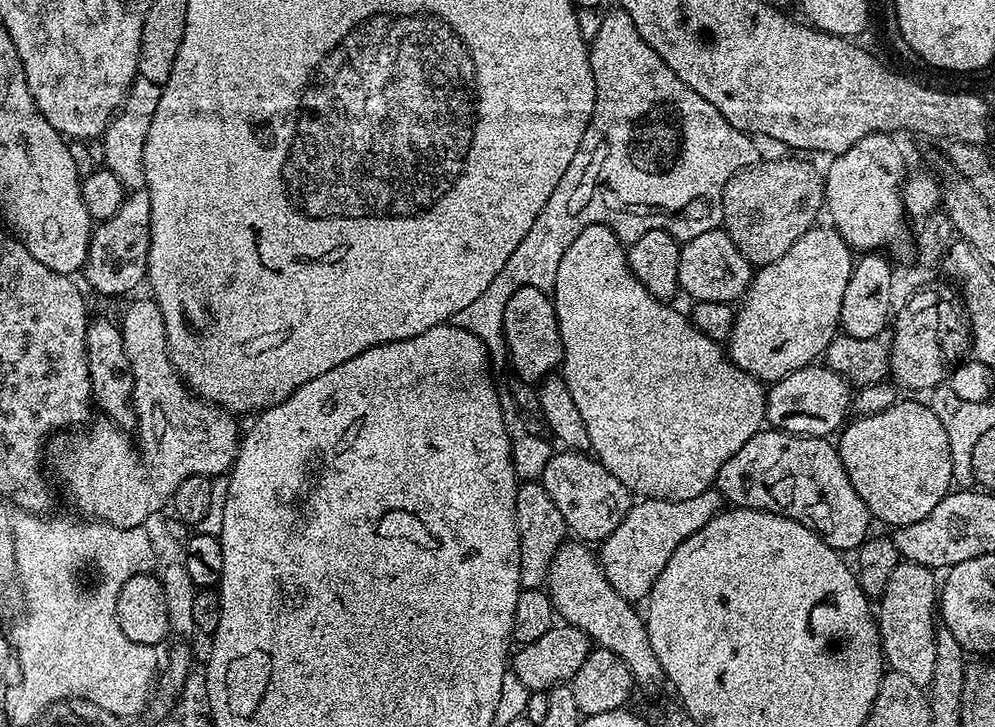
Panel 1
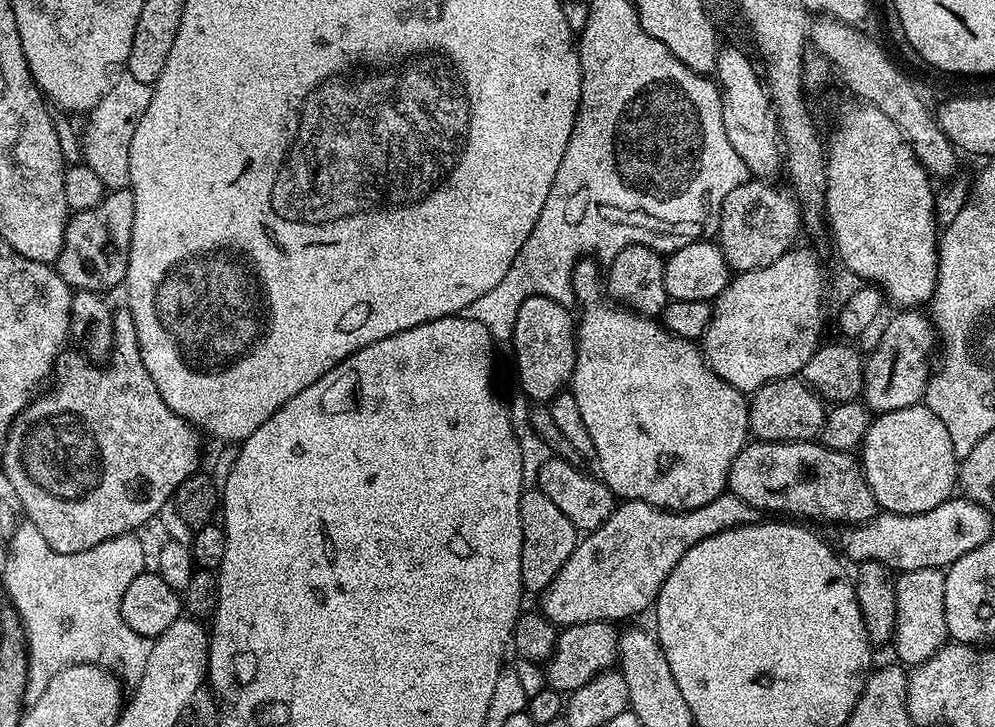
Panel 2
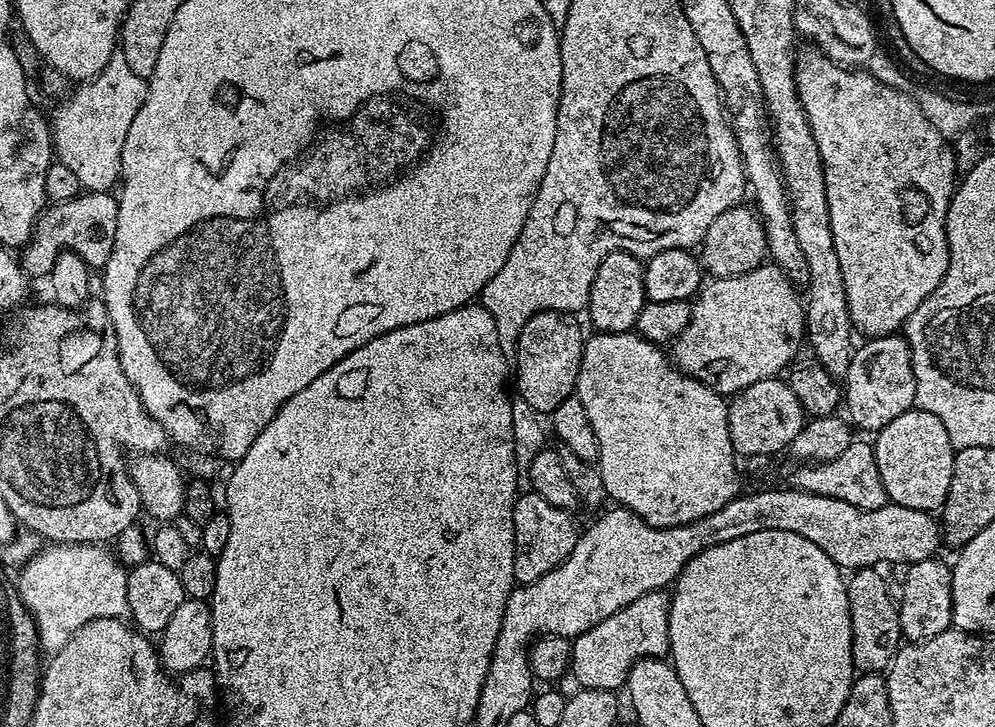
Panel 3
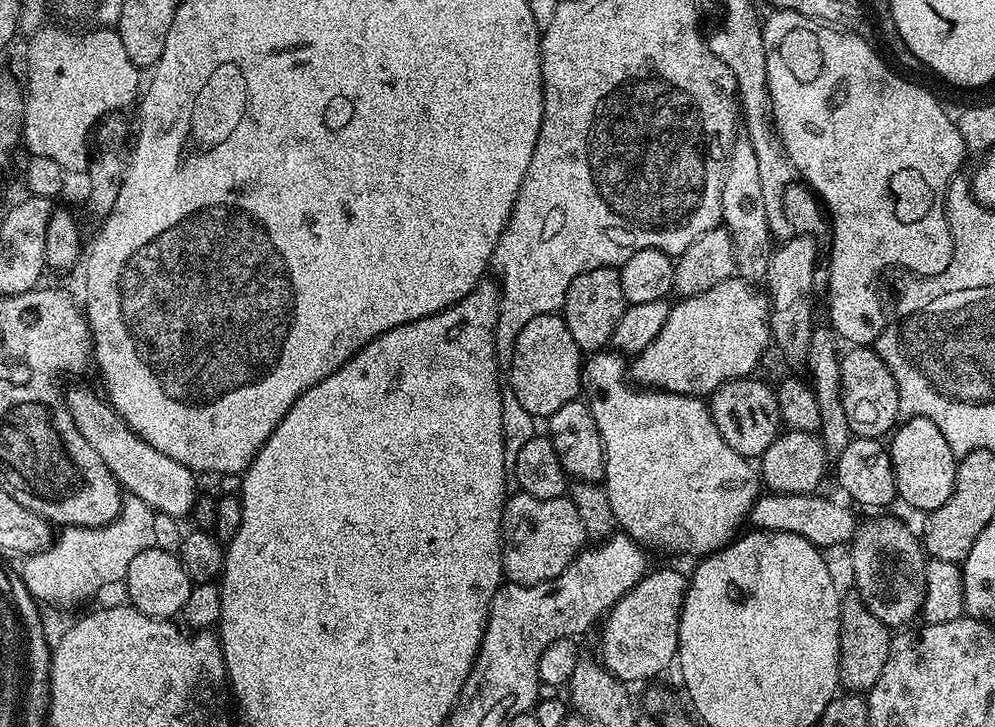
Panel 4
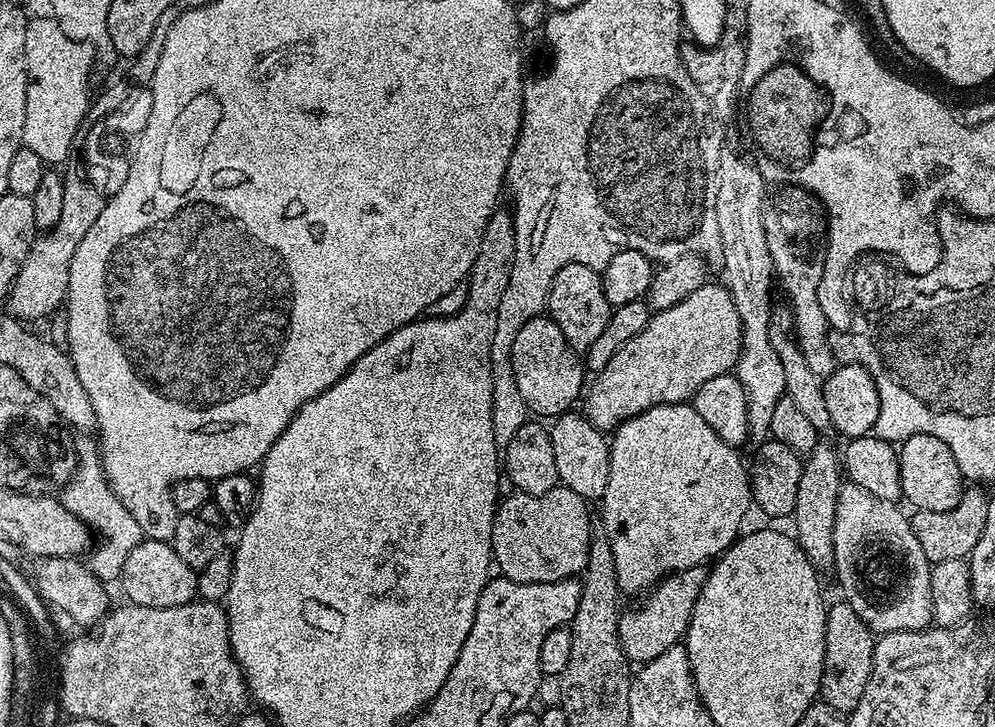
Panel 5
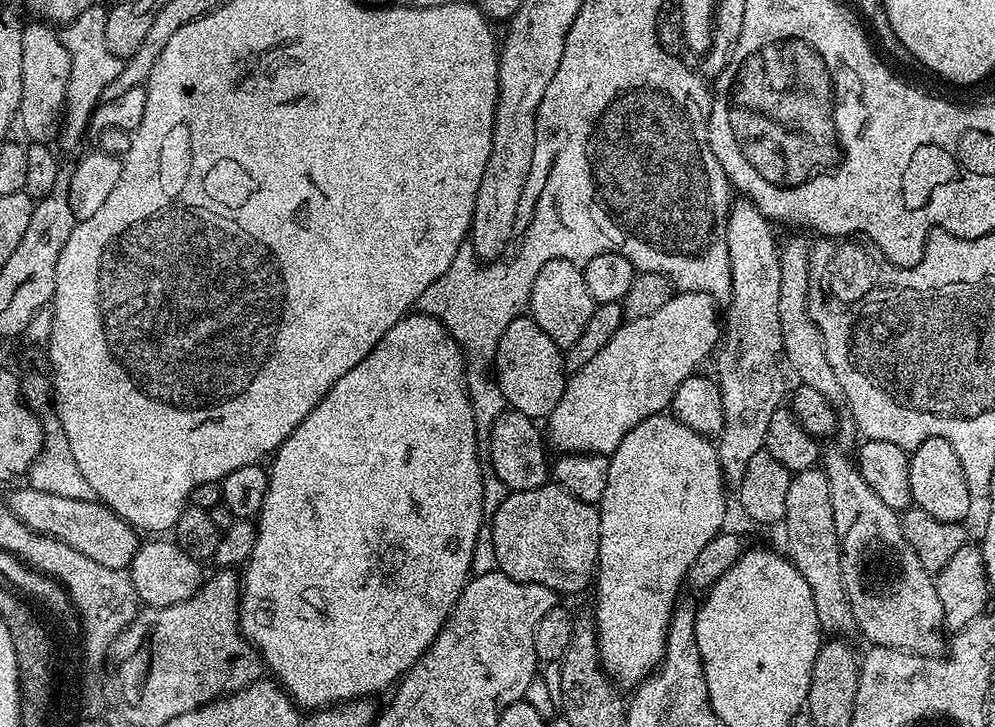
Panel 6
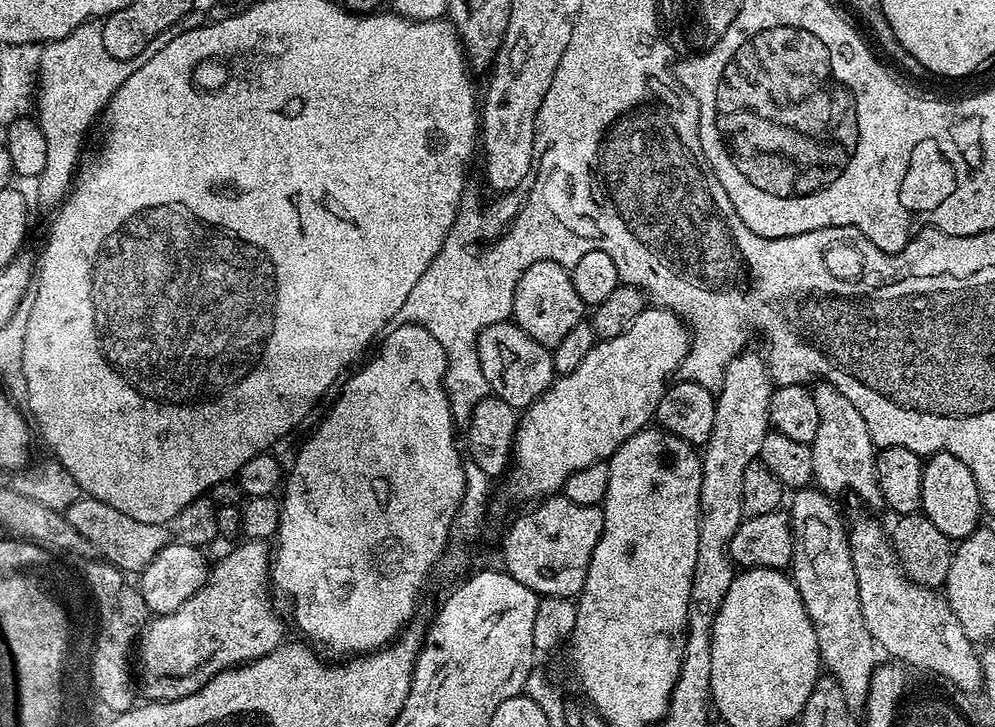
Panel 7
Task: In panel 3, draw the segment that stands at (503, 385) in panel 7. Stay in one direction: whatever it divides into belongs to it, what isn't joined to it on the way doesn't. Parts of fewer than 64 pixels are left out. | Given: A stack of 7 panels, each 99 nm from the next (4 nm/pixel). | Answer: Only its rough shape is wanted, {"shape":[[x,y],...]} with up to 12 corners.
{"shape":[[534,314],[516,343],[519,399],[551,414],[576,391],[586,336]]}

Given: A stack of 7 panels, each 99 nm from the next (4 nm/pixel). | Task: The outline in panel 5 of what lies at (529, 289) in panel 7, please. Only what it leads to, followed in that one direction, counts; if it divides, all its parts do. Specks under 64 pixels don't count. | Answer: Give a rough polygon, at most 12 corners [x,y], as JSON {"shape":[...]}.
{"shape":[[597,269],[554,274],[546,315],[578,354],[612,310]]}

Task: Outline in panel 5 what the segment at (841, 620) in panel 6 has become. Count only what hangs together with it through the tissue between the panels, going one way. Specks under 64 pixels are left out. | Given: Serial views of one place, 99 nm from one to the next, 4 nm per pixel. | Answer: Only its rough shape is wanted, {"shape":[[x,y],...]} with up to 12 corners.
{"shape":[[817,442],[798,482],[794,539],[834,565],[841,453]]}

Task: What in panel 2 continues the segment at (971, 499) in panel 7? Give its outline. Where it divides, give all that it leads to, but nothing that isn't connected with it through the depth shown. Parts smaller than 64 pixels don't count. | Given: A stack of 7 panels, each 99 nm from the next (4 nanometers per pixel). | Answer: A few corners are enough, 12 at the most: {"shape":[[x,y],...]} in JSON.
{"shape":[[923,402],[879,413],[858,456],[876,503],[909,516],[958,484]]}

